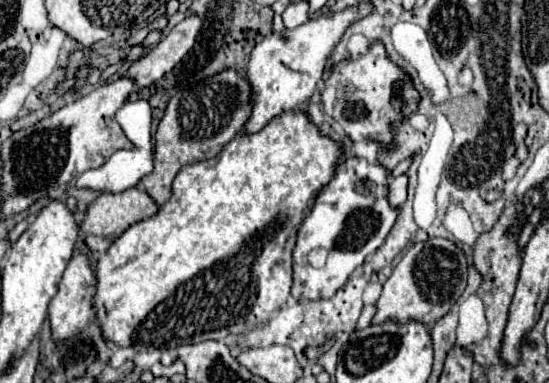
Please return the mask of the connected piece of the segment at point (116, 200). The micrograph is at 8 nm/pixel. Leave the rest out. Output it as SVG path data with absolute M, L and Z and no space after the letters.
M131 187L121 193L103 193L89 205L87 217L81 223L81 229L87 233L85 243L91 251L97 251L99 255L103 255L123 231L127 231L131 225L135 225L147 217L153 217L157 211L159 211L157 203L139 187Z

